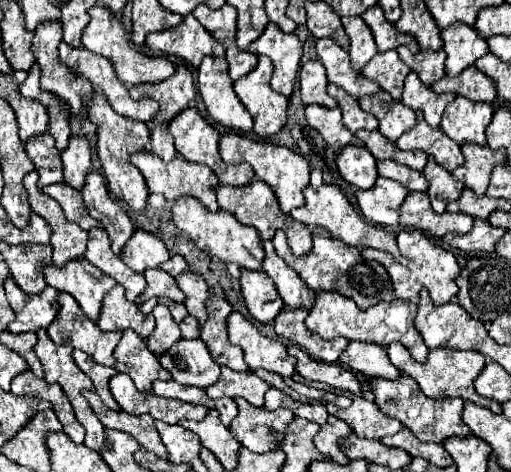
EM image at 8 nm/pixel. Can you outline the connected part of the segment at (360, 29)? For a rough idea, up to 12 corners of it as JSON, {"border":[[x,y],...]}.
{"border":[[344,16],[350,64],[360,72],[378,52],[360,16]]}

